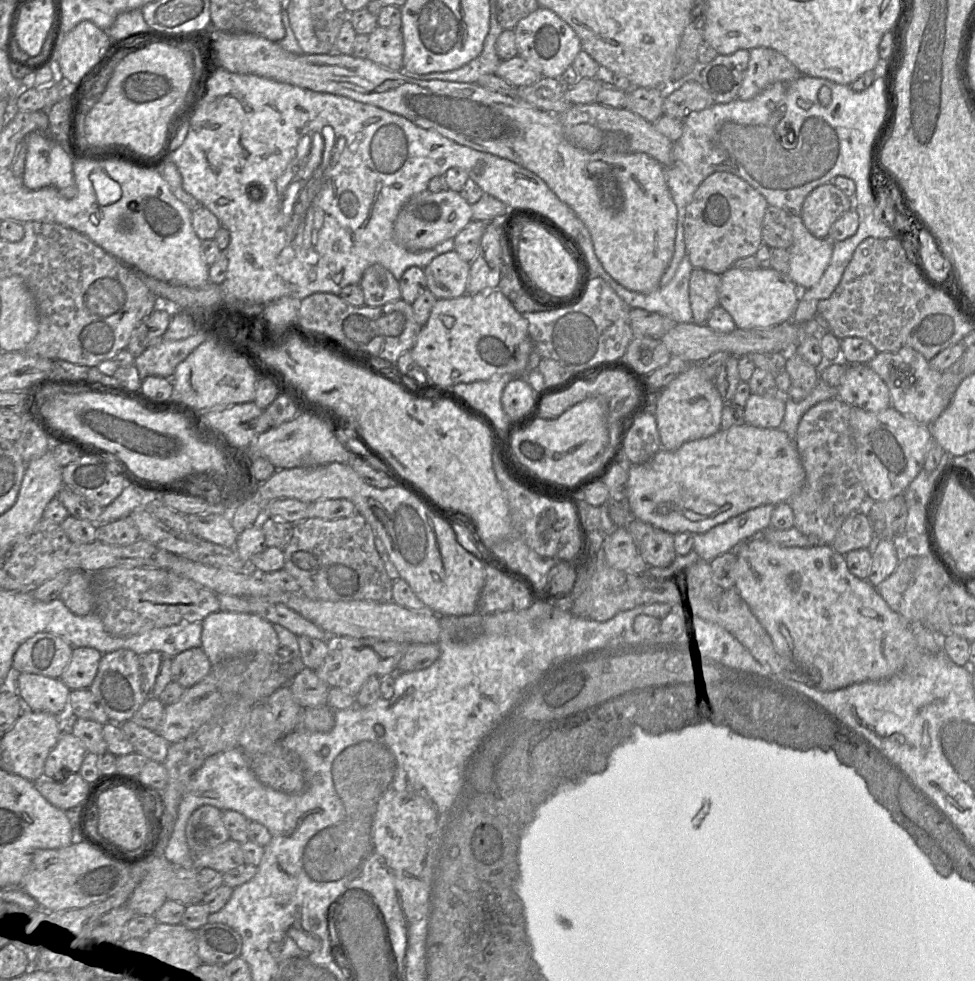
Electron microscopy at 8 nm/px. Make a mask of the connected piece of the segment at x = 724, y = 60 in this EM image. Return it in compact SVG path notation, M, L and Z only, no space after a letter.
M746 49L730 55L717 55L705 66L697 68L696 78L717 104L738 99L750 53Z

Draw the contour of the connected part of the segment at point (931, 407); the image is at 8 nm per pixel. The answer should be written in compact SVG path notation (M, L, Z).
M903 347L897 352L878 352L868 367L877 373L887 385L891 395L891 406L906 417L912 417L921 424L931 425L945 410L945 400L940 395L941 372L933 370L929 361L910 347Z

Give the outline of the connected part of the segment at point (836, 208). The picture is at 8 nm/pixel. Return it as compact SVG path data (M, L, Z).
M826 183L816 187L805 198L802 204L801 218L804 226L814 237L826 239L834 222L850 209L854 209L854 199L846 196L834 184Z

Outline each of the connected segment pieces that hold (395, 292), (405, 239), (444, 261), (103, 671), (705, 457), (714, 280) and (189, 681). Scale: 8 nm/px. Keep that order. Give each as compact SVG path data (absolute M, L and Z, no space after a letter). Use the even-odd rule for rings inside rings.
M380 264L369 266L359 282L365 305L376 307L401 299L398 280Z
M451 189L435 193L425 190L413 195L401 208L394 223L395 240L410 251L423 251L453 239L471 221L471 205L459 192Z
M452 250L436 256L424 269L427 289L437 299L451 299L467 292L470 263Z
M119 649L102 655L96 677L88 689L102 705L109 722L121 725L130 721L148 699L140 675L140 658L128 649Z
M746 423L698 440L684 443L675 451L661 448L650 460L630 465L627 502L631 517L672 535L681 532L701 534L750 509L788 502L803 486L805 471L795 446L781 428L758 428Z
M694 268L689 281L690 307L693 323L706 324L712 310L719 305L721 275Z
M201 647L183 651L171 661L172 682L178 683L185 689L203 680L212 667Z

